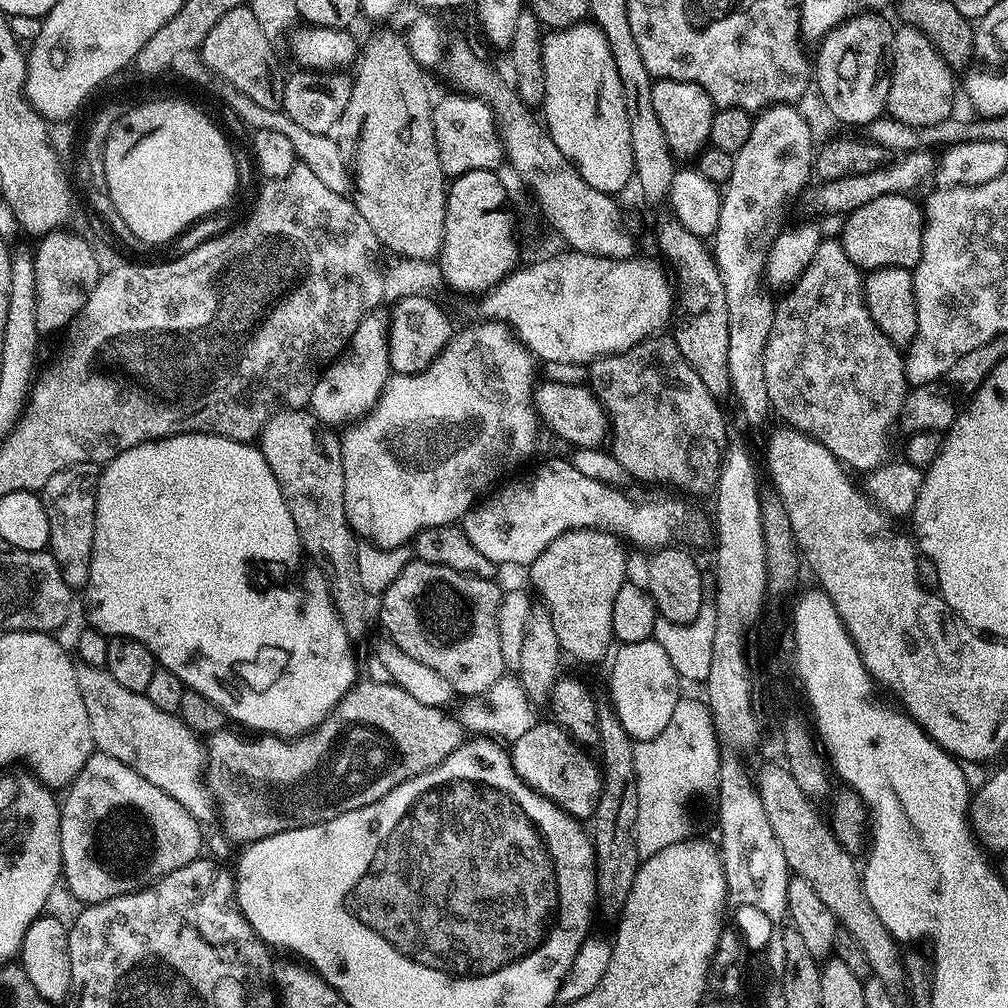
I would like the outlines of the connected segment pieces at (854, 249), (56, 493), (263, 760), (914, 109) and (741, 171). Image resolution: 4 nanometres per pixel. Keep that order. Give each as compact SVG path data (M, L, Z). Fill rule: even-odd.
M886 194L858 206L858 210L844 216L844 229L838 238L846 258L861 270L874 268L915 268L922 254L924 214L919 203L912 201L908 194L895 196Z
M75 464L58 470L46 482L39 493L50 522L48 548L60 573L69 588L83 589L88 583L92 547L94 546L94 526L96 525L96 481L98 468L95 464Z
M361 679L349 692L344 693L343 698L325 714L324 719L316 724L311 731L306 731L303 735L297 735L295 738L260 734L255 737L257 739L255 744L254 741L247 740L246 737L239 736L236 732L213 731L211 733L213 736L209 738L208 744L206 740L206 787L218 805L220 824L224 827L224 832L230 839L237 840L240 846L247 846L267 836L282 834L286 830L294 830L295 828L305 828L311 824L321 824L355 808L370 806L374 802L378 802L378 798L390 794L390 790L394 790L399 784L409 780L410 777L438 766L465 739L466 732L465 729L460 727L460 721L456 719L455 715L448 713L447 716L443 707L431 708L426 706L422 702L418 702L418 698L410 698L410 694L406 694L406 690L402 690L397 684L385 682L383 679L380 679L381 681L363 680Z
M900 26L892 33L892 54L890 57L892 81L886 87L886 112L889 117L900 120L904 124L919 127L930 127L951 117L952 103L958 96L958 84L954 79L952 68L945 62L940 51L917 28Z
M775 104L765 108L752 121L750 138L742 150L733 155L734 174L730 174L728 183L722 188L722 203L718 214L718 226L714 237L714 259L722 286L726 286L726 310L730 318L730 382L731 393L736 396L738 403L744 407L748 416L769 415L770 405L766 394L766 342L770 338L772 319L776 313L774 300L764 296L762 277L764 276L765 253L752 245L752 239L768 224L768 219L808 184L808 179L814 176L814 141L810 127L796 106L791 104Z

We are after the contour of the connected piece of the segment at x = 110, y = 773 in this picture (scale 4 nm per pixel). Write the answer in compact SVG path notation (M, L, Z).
M93 751L63 793L60 804L60 859L62 880L81 901L81 905L100 904L127 892L136 892L160 877L194 862L200 855L201 821L194 819L166 790L146 782L130 766L110 758L110 754Z

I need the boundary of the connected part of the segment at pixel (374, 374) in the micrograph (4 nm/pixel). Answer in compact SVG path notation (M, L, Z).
M373 314L361 322L358 330L354 330L354 338L350 338L348 347L333 363L325 367L310 397L311 411L321 425L340 423L343 425L362 416L373 407L389 375L386 320L383 315L380 317L380 314Z

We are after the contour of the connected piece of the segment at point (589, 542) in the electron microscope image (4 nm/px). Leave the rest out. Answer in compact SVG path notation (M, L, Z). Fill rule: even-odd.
M585 526L560 534L530 565L532 584L545 600L541 601L554 622L554 634L558 634L561 649L584 664L598 663L613 647L614 598L618 598L628 572L621 537L600 528L603 527Z

